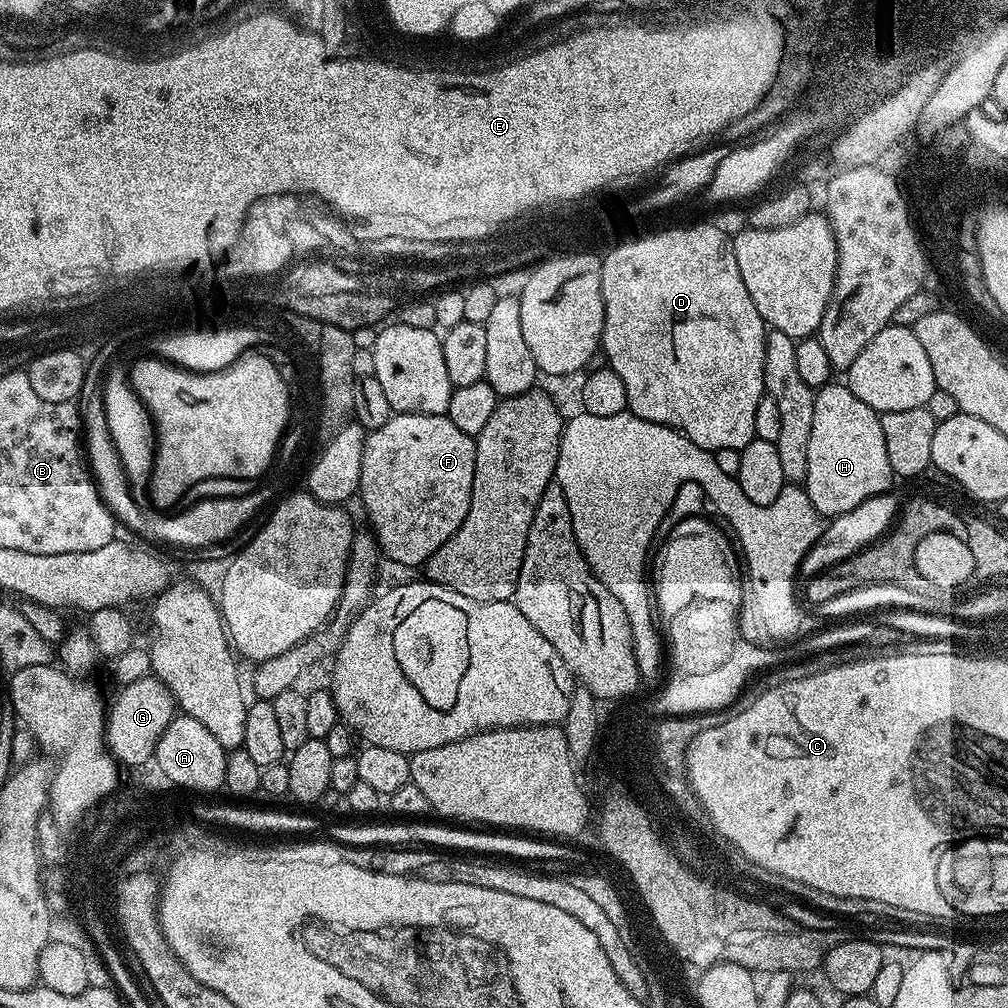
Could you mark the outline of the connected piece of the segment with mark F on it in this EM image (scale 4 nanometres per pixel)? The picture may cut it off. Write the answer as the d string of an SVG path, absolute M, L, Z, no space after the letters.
M401 412L393 414L380 428L373 428L367 433L364 442L364 453L362 454L362 478L360 479L360 491L358 500L364 503L364 512L368 515L370 531L376 538L376 543L380 546L380 551L385 557L388 556L396 564L405 564L406 567L412 568L415 564L420 566L427 565L428 559L462 526L466 514L470 510L470 498L472 497L472 487L474 486L474 466L476 465L476 442L473 436L458 430L454 422L445 414L435 416L434 414L418 414L417 412Z

